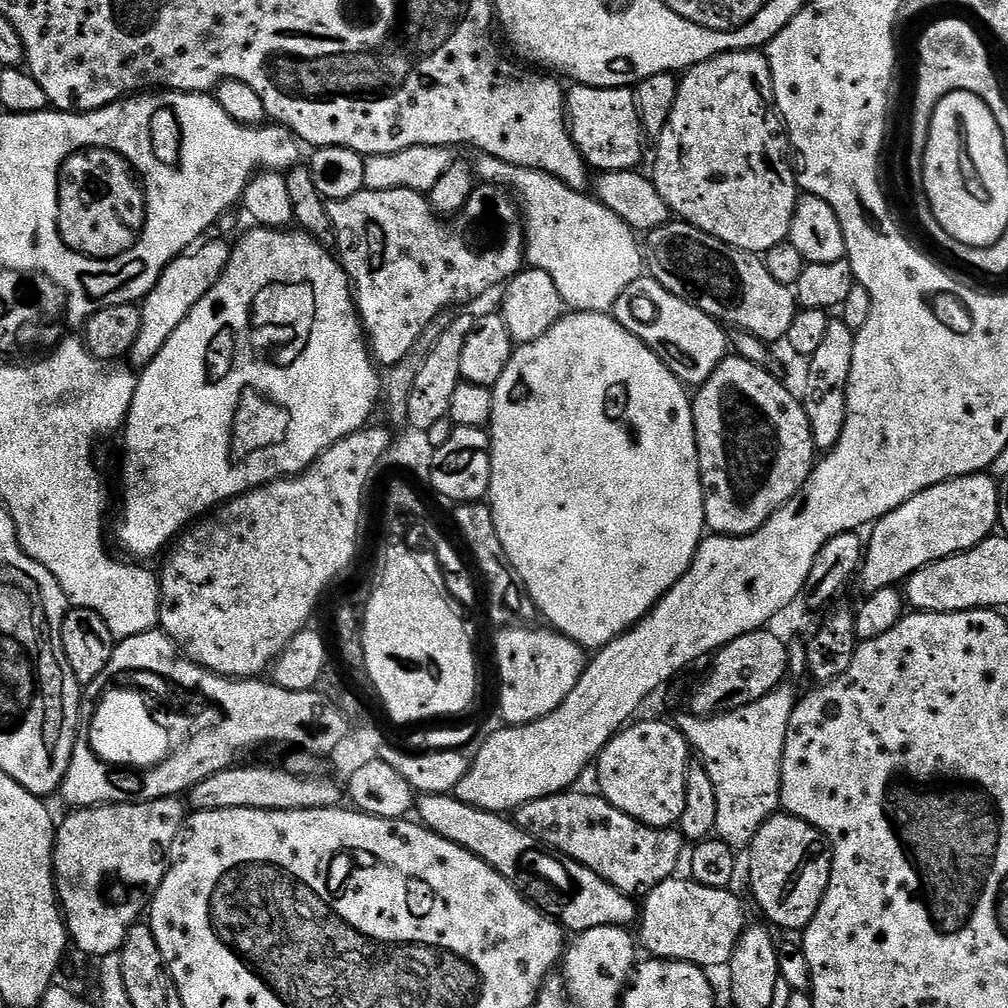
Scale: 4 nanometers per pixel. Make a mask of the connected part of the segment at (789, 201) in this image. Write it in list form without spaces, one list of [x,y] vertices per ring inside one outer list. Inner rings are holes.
[[[763,51],[724,52],[687,69],[680,80],[674,110],[670,110],[670,118],[655,144],[656,165],[650,179],[673,217],[743,252],[763,254],[770,246],[788,240],[798,185],[776,110],[768,57]]]

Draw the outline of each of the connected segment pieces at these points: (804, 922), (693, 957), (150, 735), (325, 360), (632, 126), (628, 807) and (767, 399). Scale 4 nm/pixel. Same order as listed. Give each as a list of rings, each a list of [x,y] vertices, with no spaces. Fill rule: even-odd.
[[[775,814],[754,834],[751,844],[746,848],[746,854],[748,880],[752,883],[752,896],[756,899],[757,906],[780,928],[807,928],[826,894],[832,873],[832,845],[823,832],[806,823],[800,816]]]
[[[673,878],[654,886],[643,897],[642,907],[638,912],[638,944],[644,948],[649,957],[658,960],[681,960],[696,964],[705,970],[720,968],[729,963],[736,949],[736,943],[749,923],[748,916],[744,913],[744,904],[735,896],[735,891],[726,888],[711,888],[702,886],[691,878]]]
[[[106,670],[94,678],[82,692],[80,702],[80,725],[94,726],[92,736],[76,736],[77,742],[92,742],[92,756],[100,768],[118,768],[126,770],[128,774],[142,772],[142,764],[154,762],[154,770],[160,770],[164,766],[164,776],[168,774],[168,762],[176,758],[172,754],[174,748],[174,736],[164,734],[164,730],[152,722],[148,716],[142,700],[136,694],[126,692],[126,686],[112,686],[108,682]]]
[[[252,226],[252,229],[237,244],[233,243],[231,245],[231,249],[232,256],[228,260],[226,270],[218,278],[218,282],[197,302],[194,310],[190,310],[190,314],[186,314],[182,326],[178,326],[178,330],[174,330],[174,334],[166,342],[166,346],[162,346],[162,350],[158,350],[156,357],[144,367],[136,381],[132,409],[129,410],[128,419],[125,420],[122,429],[122,437],[124,436],[124,509],[120,512],[120,525],[116,528],[116,536],[120,539],[121,546],[132,556],[156,556],[160,551],[163,553],[189,525],[201,519],[205,514],[219,508],[221,504],[228,503],[228,501],[233,500],[244,492],[260,488],[263,484],[269,484],[271,480],[299,476],[330,446],[334,446],[338,441],[345,440],[350,434],[354,434],[365,427],[371,421],[368,419],[371,418],[372,411],[376,408],[376,399],[379,396],[381,399],[382,396],[382,372],[376,361],[372,359],[372,350],[368,347],[364,334],[364,326],[360,323],[359,316],[356,315],[356,298],[352,291],[352,283],[348,281],[343,264],[340,263],[339,259],[329,249],[323,248],[314,237],[309,236],[306,232],[299,230],[277,230],[275,228],[262,228],[259,226]]]
[[[589,84],[569,87],[566,92],[566,119],[572,140],[589,169],[600,172],[631,172],[639,169],[644,156],[646,133],[636,108],[636,93],[627,88],[592,88]]]
[[[644,720],[641,724],[629,723],[612,737],[594,764],[596,780],[600,783],[599,795],[609,800],[622,814],[634,818],[651,828],[670,828],[679,825],[682,810],[686,810],[686,778],[690,761],[690,747],[675,723],[664,720]]]
[[[729,354],[718,370],[695,389],[692,417],[704,491],[704,522],[709,533],[753,536],[775,512],[797,496],[817,463],[818,449],[810,430],[810,418],[806,418],[797,393],[795,396],[780,378],[754,362],[746,362],[746,358]]]

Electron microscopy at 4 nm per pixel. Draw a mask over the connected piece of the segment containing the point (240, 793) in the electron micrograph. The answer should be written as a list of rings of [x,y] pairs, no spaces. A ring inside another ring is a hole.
[[[233,766],[199,780],[186,793],[186,804],[192,812],[230,810],[231,808],[257,808],[281,812],[299,808],[335,808],[341,803],[342,788],[332,780],[316,780],[280,768],[240,768]]]

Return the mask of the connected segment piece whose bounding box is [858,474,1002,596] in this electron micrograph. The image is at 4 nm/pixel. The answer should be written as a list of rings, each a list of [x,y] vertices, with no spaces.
[[[988,474],[959,476],[941,484],[922,490],[914,498],[910,498],[898,510],[880,517],[871,525],[871,538],[867,539],[864,559],[858,570],[858,581],[865,595],[872,595],[883,588],[900,586],[913,576],[922,566],[945,560],[959,552],[968,552],[988,539],[997,531],[1000,522],[1000,488],[997,481]]]

